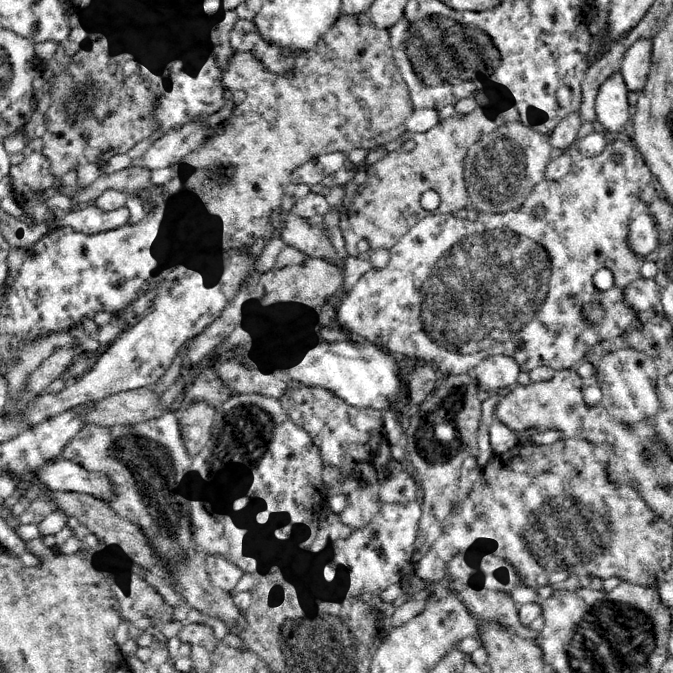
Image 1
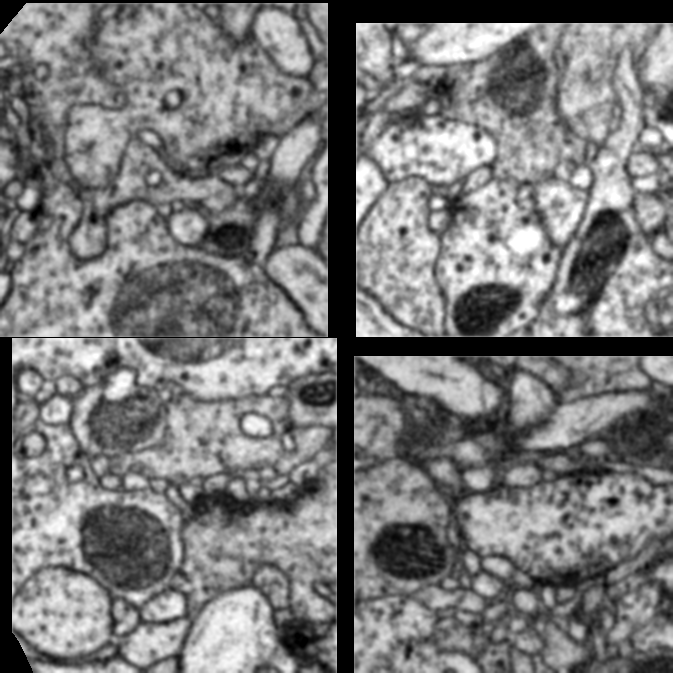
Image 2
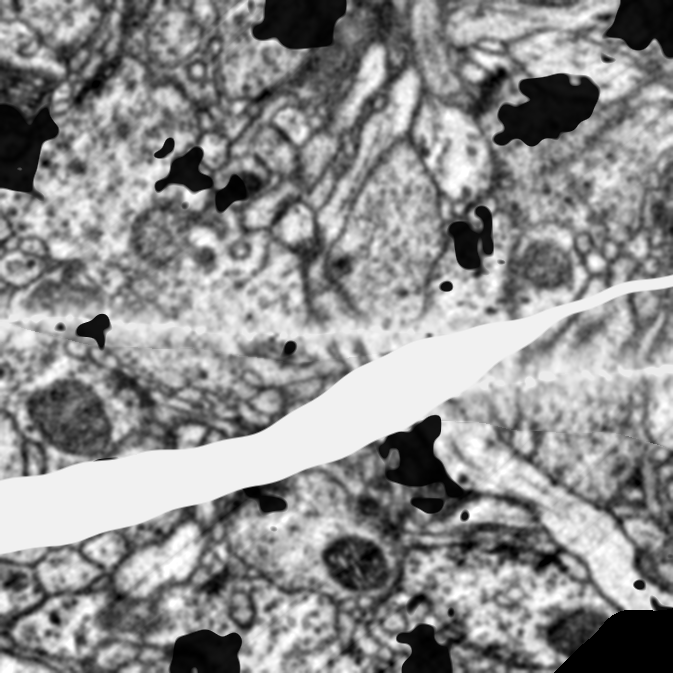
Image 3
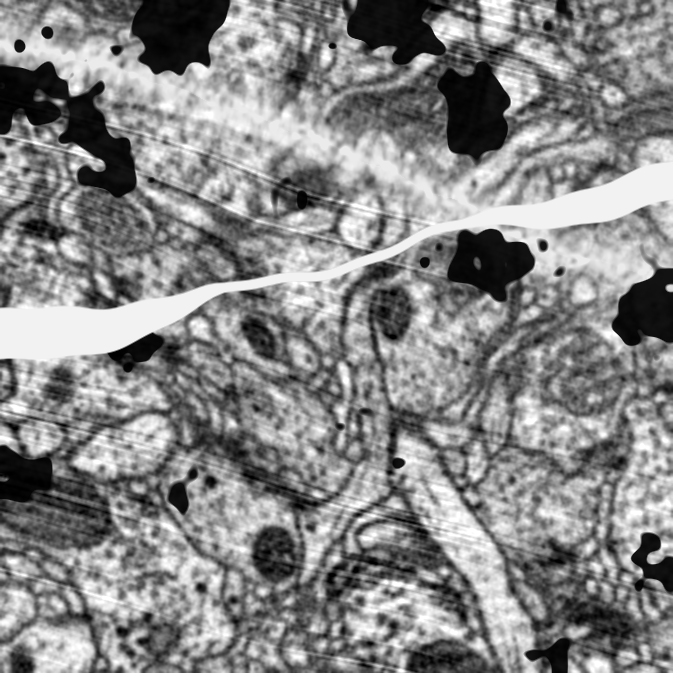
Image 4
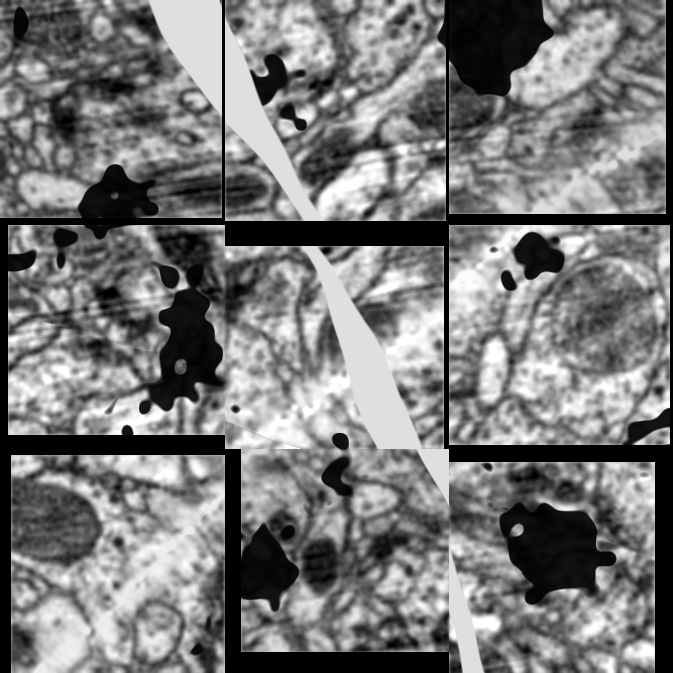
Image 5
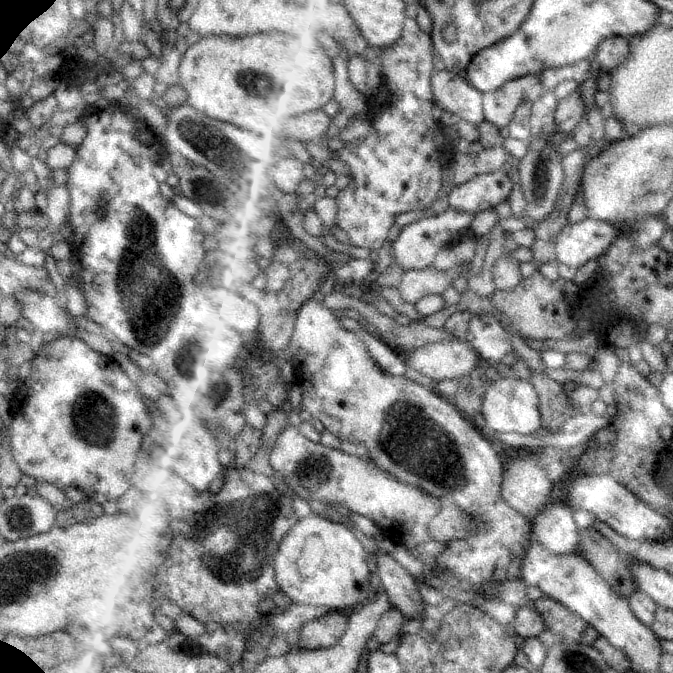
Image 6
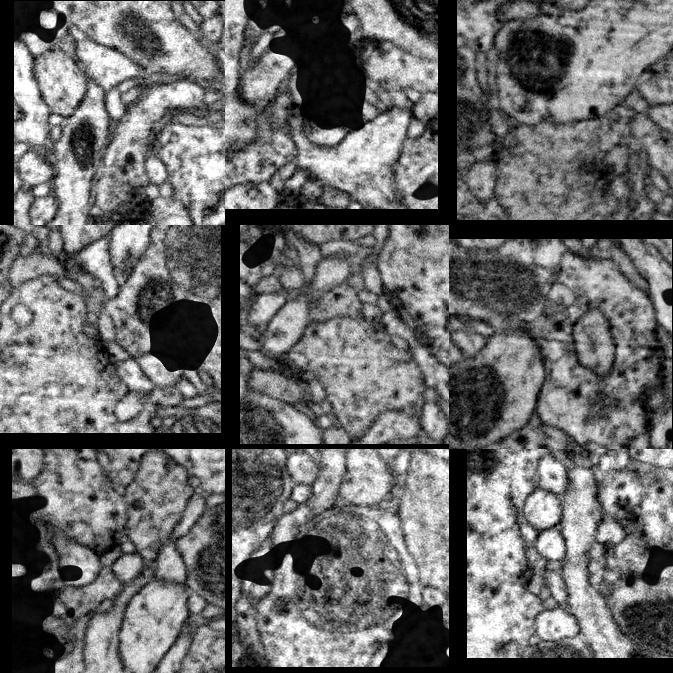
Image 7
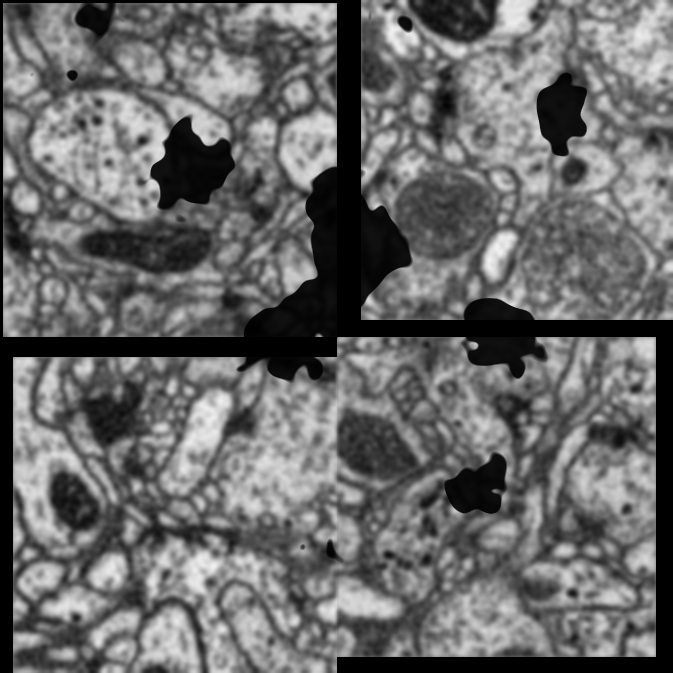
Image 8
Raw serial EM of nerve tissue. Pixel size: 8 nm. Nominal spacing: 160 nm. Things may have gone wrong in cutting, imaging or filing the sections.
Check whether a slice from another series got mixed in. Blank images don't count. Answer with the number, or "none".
6

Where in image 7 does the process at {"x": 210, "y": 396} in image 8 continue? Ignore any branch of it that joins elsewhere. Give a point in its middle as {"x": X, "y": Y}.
{"x": 362, "y": 165}

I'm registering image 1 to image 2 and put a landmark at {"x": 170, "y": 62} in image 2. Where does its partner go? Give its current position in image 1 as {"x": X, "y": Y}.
{"x": 603, "y": 510}

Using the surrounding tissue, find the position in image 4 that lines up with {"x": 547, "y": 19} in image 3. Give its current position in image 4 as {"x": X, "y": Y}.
{"x": 654, "y": 122}

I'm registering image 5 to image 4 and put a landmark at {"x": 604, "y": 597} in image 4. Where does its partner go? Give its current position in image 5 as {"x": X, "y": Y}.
{"x": 619, "y": 571}

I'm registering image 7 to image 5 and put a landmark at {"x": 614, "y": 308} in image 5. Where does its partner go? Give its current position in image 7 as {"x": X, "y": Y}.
{"x": 360, "y": 561}

